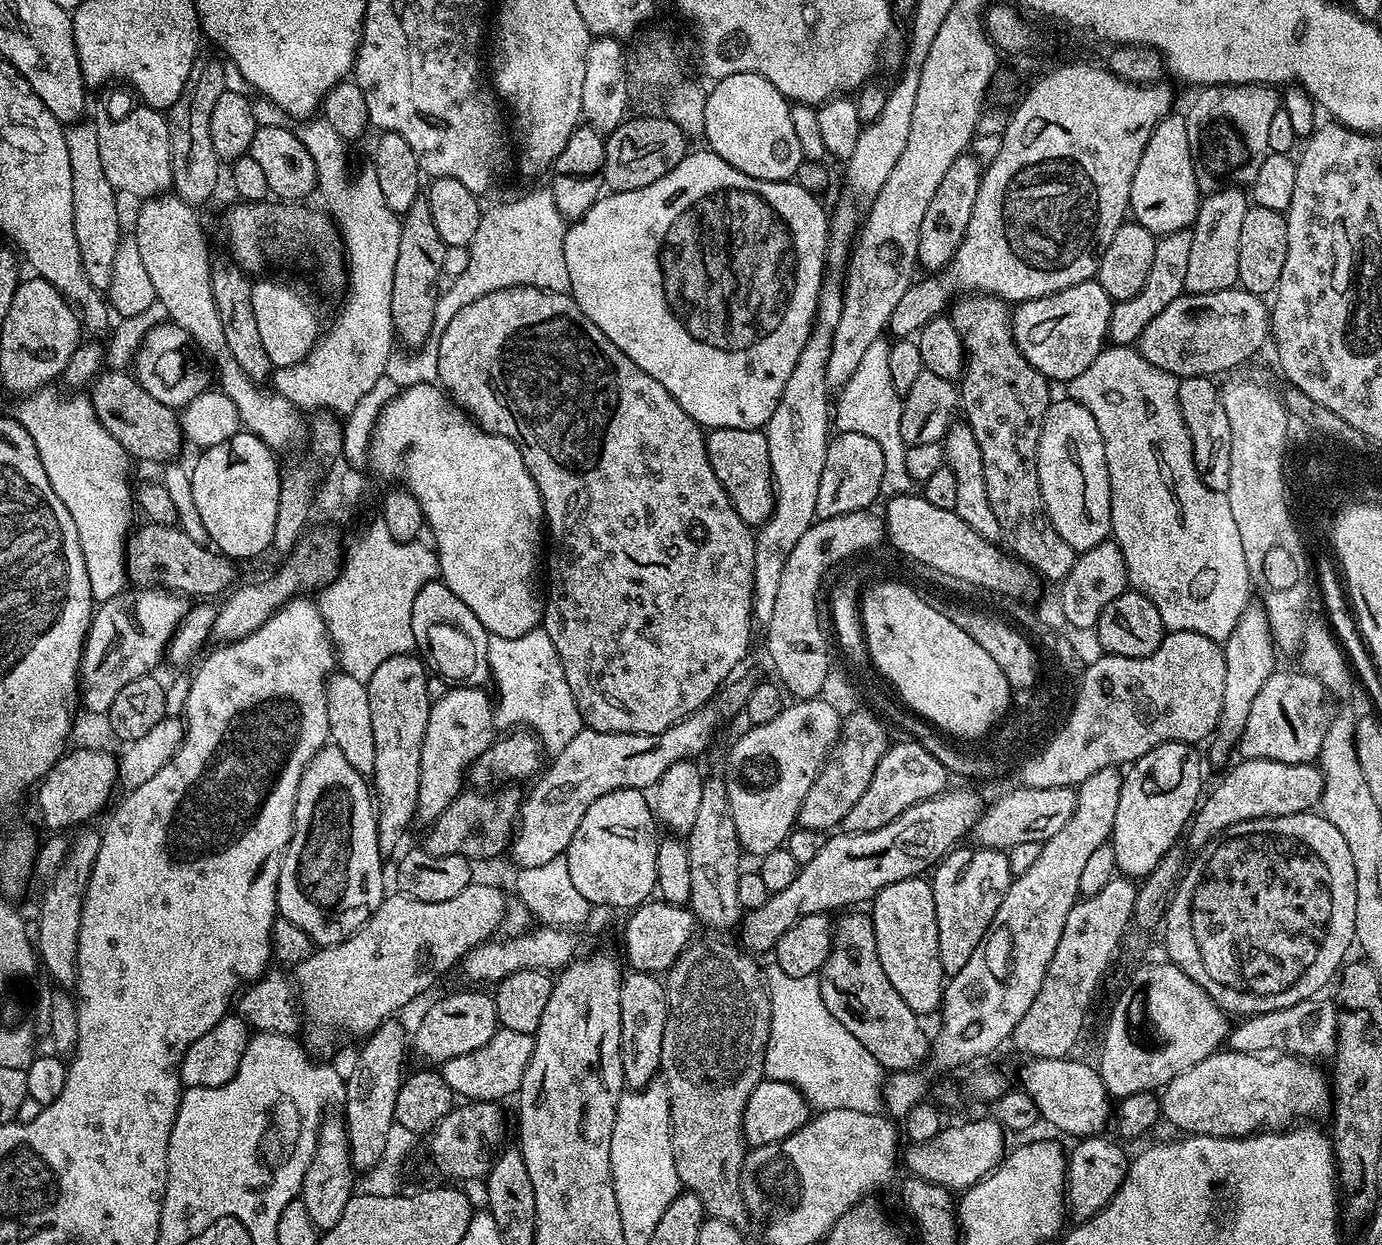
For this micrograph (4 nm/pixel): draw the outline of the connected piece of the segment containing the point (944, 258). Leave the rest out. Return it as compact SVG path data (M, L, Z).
M972 154L954 158L954 166L946 170L938 191L934 193L934 198L930 198L930 206L926 206L926 214L922 217L922 230L918 238L918 264L921 269L929 268L927 271L935 274L954 258L966 234L966 226L970 226L970 214L974 214L981 177L982 164Z

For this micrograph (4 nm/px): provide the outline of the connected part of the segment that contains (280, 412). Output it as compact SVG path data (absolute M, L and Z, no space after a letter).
M175 194L153 196L151 200L143 201L139 207L134 239L138 254L142 254L146 275L154 285L159 307L168 311L167 319L189 332L199 351L212 359L211 367L214 369L215 379L216 376L220 379L219 391L224 392L226 398L234 402L234 406L238 406L240 421L247 431L262 438L262 442L266 442L266 446L277 454L298 447L303 440L305 443L306 420L303 420L301 410L282 394L267 387L264 389L257 381L248 378L242 366L234 362L230 346L226 346L222 318L218 318L218 306L214 304L214 260L213 257L208 257L208 244L204 241L204 228L196 217L197 209Z

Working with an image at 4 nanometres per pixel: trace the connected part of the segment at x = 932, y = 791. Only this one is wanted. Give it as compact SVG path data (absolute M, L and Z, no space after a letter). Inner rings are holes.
M917 742L910 744L893 743L878 762L878 770L874 770L874 778L870 778L870 786L866 786L866 794L858 798L854 810L846 814L842 828L846 832L865 832L878 830L878 826L886 826L898 818L910 806L923 800L940 795L949 787L950 773L934 758L933 754Z

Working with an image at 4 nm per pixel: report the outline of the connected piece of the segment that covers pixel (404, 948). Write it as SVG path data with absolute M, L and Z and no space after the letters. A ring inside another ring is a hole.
M473 882L462 890L462 894L446 902L422 902L403 894L395 895L385 895L380 909L349 940L329 948L317 947L306 962L295 965L294 987L306 1021L306 1032L308 1028L307 1047L313 1053L330 1051L336 1032L349 1032L359 1038L375 1032L376 1027L396 1014L399 1008L418 999L443 972L450 971L455 964L457 967L471 948L485 943L495 933L492 931L506 920L504 892L492 884Z

